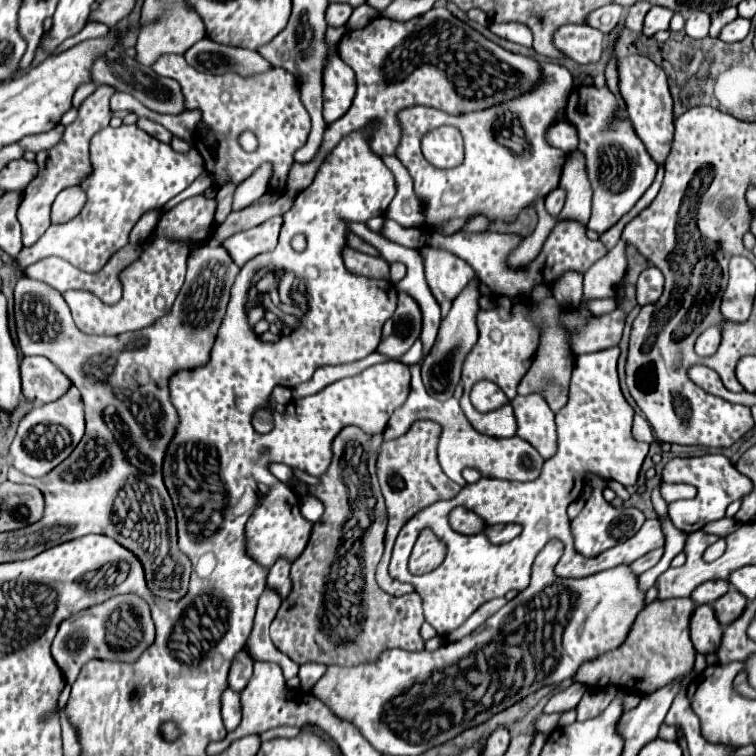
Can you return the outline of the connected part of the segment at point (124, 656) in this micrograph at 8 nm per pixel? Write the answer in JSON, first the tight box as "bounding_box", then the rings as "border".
{"bounding_box":[51,594,155,684],"border":[[[119,594],[105,600],[103,604],[91,606],[67,618],[53,640],[51,652],[61,672],[65,674],[65,680],[73,684],[79,670],[89,660],[105,658],[105,660],[133,662],[143,654],[147,646],[153,644],[153,640],[155,640],[155,626],[149,612],[149,604],[137,594]]]}

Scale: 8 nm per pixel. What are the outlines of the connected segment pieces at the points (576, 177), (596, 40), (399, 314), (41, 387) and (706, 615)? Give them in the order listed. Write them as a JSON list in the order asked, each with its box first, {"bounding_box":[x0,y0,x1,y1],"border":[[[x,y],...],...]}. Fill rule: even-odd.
[{"bounding_box":[559,150,591,224],"border":[[[578,150],[567,157],[564,164],[565,177],[561,174],[559,187],[566,192],[565,208],[561,210],[559,218],[571,218],[587,224],[591,216],[591,182],[587,180],[585,158]]]},{"bounding_box":[555,24,605,64],"border":[[[567,24],[555,32],[555,44],[577,64],[595,64],[603,54],[605,34],[587,24]]]},{"bounding_box":[377,294,421,360],"border":[[[399,294],[397,310],[383,326],[383,336],[377,352],[389,360],[399,360],[421,334],[421,312],[415,300],[407,294]]]},{"bounding_box":[21,356,71,402],"border":[[[27,356],[21,360],[21,384],[27,400],[53,402],[69,388],[71,380],[43,356]]]},{"bounding_box":[691,606,723,654],"border":[[[697,606],[691,618],[691,640],[699,654],[715,654],[723,638],[723,628],[715,620],[711,606]]]}]

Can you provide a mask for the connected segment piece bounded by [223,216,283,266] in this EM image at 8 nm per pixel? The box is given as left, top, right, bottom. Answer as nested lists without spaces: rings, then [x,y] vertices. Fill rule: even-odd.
[[[273,216],[251,230],[245,230],[245,232],[239,232],[239,234],[227,238],[223,242],[223,246],[227,248],[227,252],[231,254],[235,264],[243,266],[243,264],[247,264],[247,260],[251,260],[259,254],[271,252],[275,248],[275,244],[278,243],[281,224],[283,224],[283,218]]]

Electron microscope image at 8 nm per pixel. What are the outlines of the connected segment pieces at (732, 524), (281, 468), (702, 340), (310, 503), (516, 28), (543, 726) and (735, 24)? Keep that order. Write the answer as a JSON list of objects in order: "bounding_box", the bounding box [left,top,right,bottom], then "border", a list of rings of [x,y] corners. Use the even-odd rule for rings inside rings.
[{"bounding_box":[702,517,739,537],"border":[[[724,517],[721,520],[710,522],[702,530],[708,534],[716,534],[719,537],[725,537],[737,530],[739,523],[731,518]]]},{"bounding_box":[271,464,293,483],"border":[[[271,464],[271,472],[284,483],[291,483],[293,481],[293,470],[287,464]]]},{"bounding_box":[695,326,721,356],"border":[[[715,326],[715,328],[707,328],[695,342],[695,352],[699,356],[711,356],[715,354],[715,350],[719,348],[719,342],[721,342],[721,330]]]},{"bounding_box":[301,496,323,522],"border":[[[301,496],[301,514],[309,522],[317,522],[323,516],[323,504],[315,496]]]},{"bounding_box":[491,24,533,48],"border":[[[491,24],[491,32],[499,38],[505,38],[509,42],[515,42],[515,44],[521,44],[521,46],[527,46],[531,48],[531,42],[533,42],[533,36],[531,36],[531,30],[525,26],[525,24]]]},{"bounding_box":[535,714,561,732],"border":[[[541,714],[539,718],[537,718],[537,722],[535,722],[535,730],[537,732],[551,732],[555,726],[557,726],[557,722],[559,722],[559,716],[561,714]]]},{"bounding_box":[719,16,751,42],"border":[[[739,16],[737,20],[733,20],[731,24],[727,24],[727,26],[721,30],[719,38],[721,38],[723,42],[739,42],[739,40],[745,40],[745,36],[749,34],[749,30],[751,30],[751,20]]]}]

